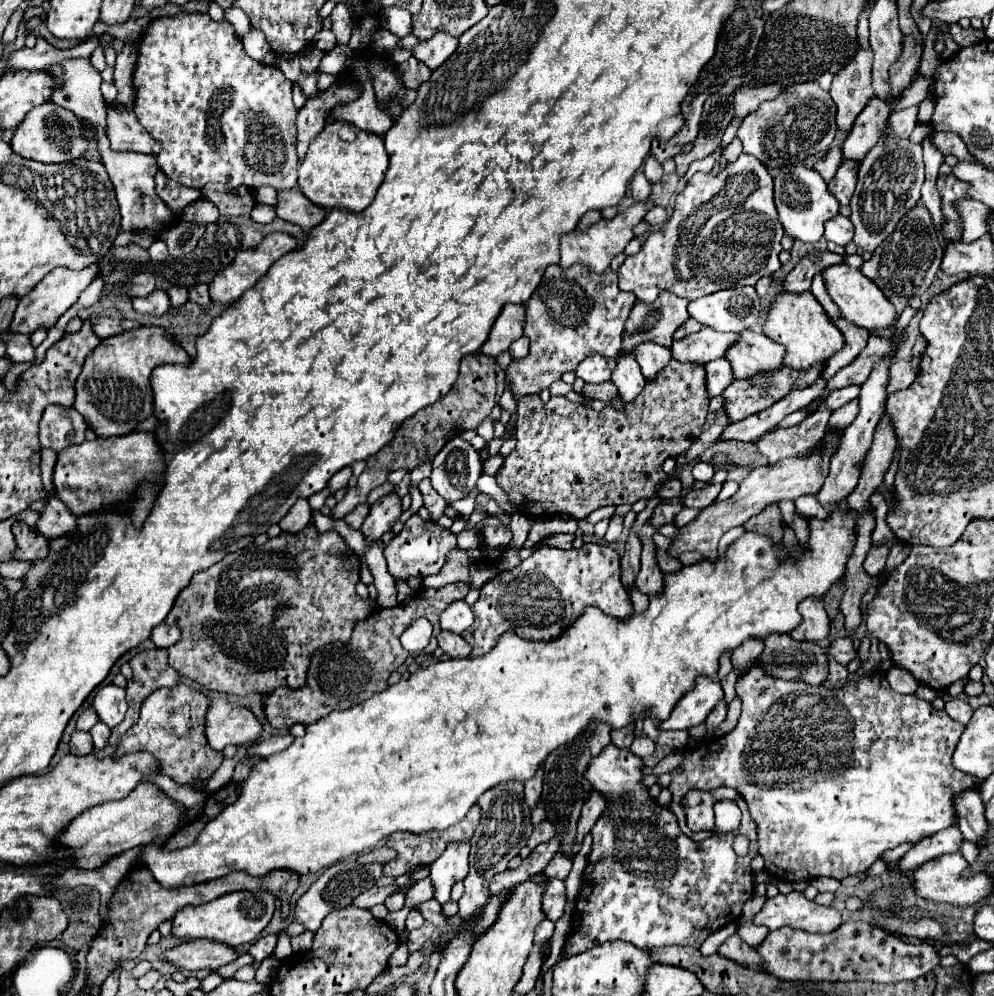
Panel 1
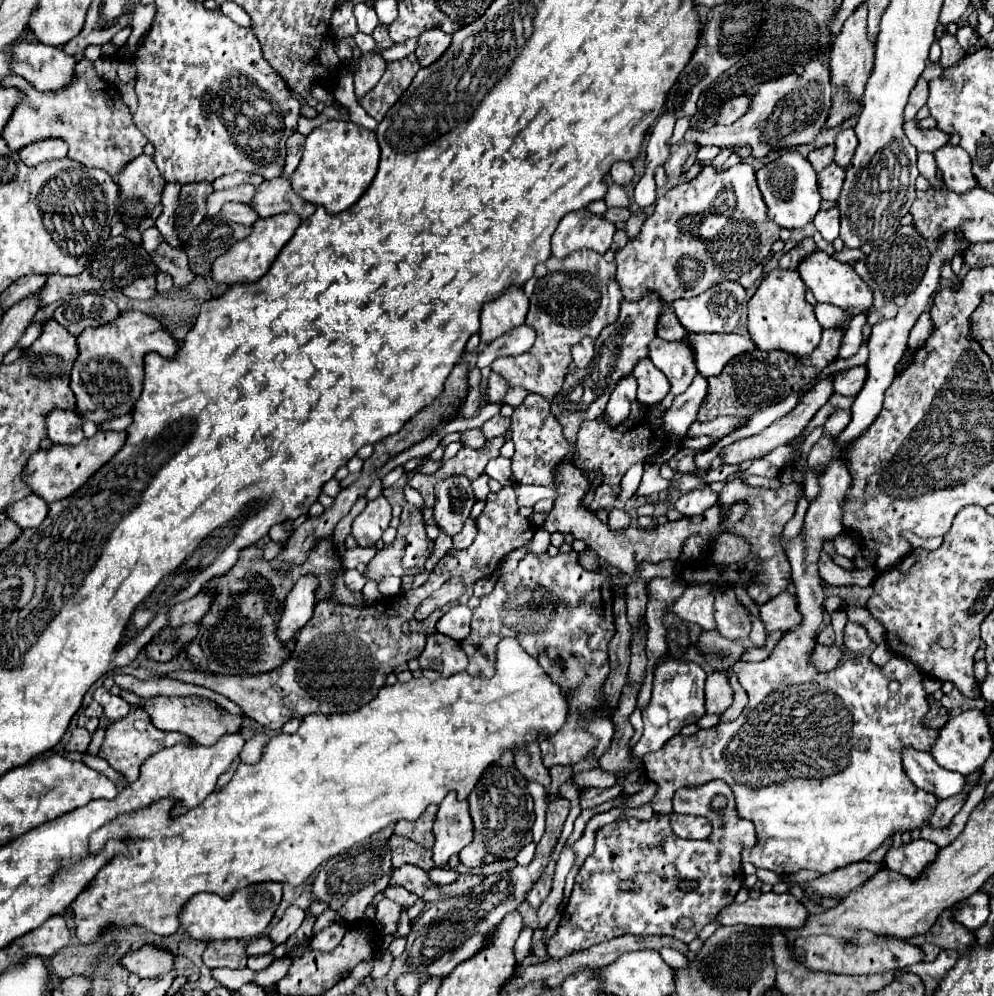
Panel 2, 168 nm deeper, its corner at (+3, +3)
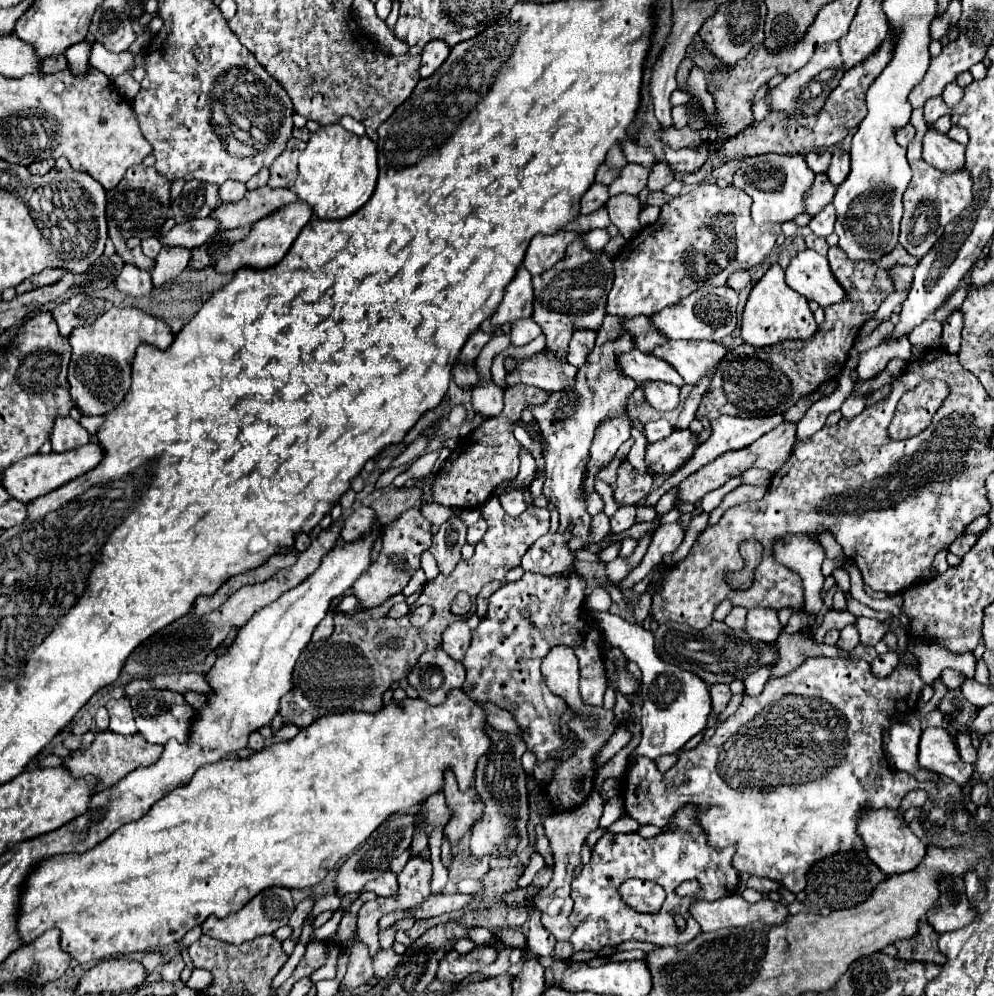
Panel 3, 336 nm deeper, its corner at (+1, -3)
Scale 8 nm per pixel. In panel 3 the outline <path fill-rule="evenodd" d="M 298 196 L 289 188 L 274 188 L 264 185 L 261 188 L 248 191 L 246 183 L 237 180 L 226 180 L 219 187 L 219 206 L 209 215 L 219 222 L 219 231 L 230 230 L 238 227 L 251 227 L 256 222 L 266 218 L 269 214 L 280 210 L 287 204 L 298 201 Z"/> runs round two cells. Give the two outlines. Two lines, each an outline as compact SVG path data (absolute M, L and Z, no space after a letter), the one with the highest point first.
M226 180L219 187L219 205L240 202L248 189L246 183L237 180Z
M264 185L246 192L240 202L217 206L209 215L218 220L219 231L251 227L275 210L297 202L298 199L297 194L289 188L274 188Z

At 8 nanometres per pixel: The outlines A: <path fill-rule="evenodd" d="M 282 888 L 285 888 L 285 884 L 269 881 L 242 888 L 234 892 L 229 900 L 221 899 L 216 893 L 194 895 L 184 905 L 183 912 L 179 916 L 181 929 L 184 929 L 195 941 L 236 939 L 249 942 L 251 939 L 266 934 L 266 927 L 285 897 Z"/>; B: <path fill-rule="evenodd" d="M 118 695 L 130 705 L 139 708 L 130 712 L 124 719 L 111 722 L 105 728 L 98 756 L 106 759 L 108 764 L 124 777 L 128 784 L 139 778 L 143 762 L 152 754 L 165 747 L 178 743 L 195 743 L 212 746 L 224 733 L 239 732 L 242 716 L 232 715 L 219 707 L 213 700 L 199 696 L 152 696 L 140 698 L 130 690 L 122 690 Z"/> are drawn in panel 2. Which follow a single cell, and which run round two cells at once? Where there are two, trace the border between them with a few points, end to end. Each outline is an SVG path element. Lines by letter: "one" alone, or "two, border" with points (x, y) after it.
A: one
B: two, border (138, 708), (156, 728), (185, 734), (193, 742)

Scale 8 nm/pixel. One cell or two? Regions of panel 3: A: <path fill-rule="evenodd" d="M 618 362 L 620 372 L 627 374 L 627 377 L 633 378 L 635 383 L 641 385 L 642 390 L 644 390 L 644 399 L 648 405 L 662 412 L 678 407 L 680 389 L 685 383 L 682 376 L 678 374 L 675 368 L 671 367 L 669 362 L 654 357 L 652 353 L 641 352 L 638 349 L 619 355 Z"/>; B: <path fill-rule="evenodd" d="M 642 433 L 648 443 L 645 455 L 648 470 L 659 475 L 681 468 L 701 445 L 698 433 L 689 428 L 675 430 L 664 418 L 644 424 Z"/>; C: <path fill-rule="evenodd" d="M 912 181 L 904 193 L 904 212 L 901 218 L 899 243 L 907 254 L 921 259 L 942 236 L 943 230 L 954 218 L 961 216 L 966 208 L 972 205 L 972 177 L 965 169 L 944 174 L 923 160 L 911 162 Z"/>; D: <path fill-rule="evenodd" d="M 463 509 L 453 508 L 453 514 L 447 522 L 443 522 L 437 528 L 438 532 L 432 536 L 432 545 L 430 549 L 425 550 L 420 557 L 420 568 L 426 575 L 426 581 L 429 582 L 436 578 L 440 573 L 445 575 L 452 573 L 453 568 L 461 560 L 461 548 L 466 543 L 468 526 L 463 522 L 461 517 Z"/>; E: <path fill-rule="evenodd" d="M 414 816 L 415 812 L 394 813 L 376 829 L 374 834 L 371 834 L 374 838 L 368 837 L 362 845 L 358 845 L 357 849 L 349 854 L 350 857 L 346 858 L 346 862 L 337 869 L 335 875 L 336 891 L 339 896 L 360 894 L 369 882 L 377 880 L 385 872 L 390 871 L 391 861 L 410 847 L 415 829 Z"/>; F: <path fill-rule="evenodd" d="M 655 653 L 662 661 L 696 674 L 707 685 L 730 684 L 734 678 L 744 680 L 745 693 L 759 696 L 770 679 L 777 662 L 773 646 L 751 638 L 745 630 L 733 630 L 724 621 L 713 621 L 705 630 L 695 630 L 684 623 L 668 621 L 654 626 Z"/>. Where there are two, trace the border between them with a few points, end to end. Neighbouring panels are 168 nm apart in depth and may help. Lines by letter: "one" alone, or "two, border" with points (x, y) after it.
A: two, border (640, 384), (647, 380), (661, 380), (672, 383), (679, 389)
B: two, border (675, 430), (666, 437), (648, 444)
C: one
D: two, border (429, 549), (435, 561), (441, 572)
E: one
F: two, border (773, 665), (761, 665), (743, 679)

